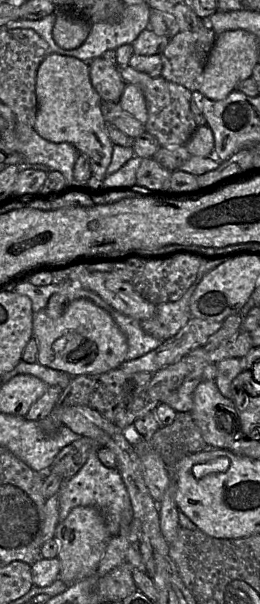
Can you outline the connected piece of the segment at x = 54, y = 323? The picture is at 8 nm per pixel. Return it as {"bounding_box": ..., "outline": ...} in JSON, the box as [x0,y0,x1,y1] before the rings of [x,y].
{"bounding_box":[33,299,126,377],"outline":[[[88,299],[70,302],[62,316],[51,318],[45,309],[33,317],[33,337],[37,341],[37,363],[76,377],[102,374],[118,369],[126,361],[125,335],[108,312]]]}

